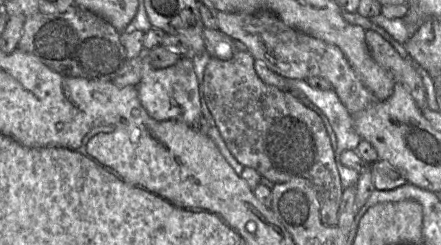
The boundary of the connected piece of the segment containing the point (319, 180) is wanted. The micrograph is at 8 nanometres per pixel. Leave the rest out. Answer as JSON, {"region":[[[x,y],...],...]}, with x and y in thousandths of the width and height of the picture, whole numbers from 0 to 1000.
{"region":[[[537,208],[519,245],[476,237],[460,314],[463,404],[515,604],[553,682],[578,690],[617,747],[689,735],[717,788],[735,914],[766,910],[778,763],[760,624],[739,518],[721,461],[694,437],[658,371],[603,343],[580,302],[578,241],[560,208]]]}

